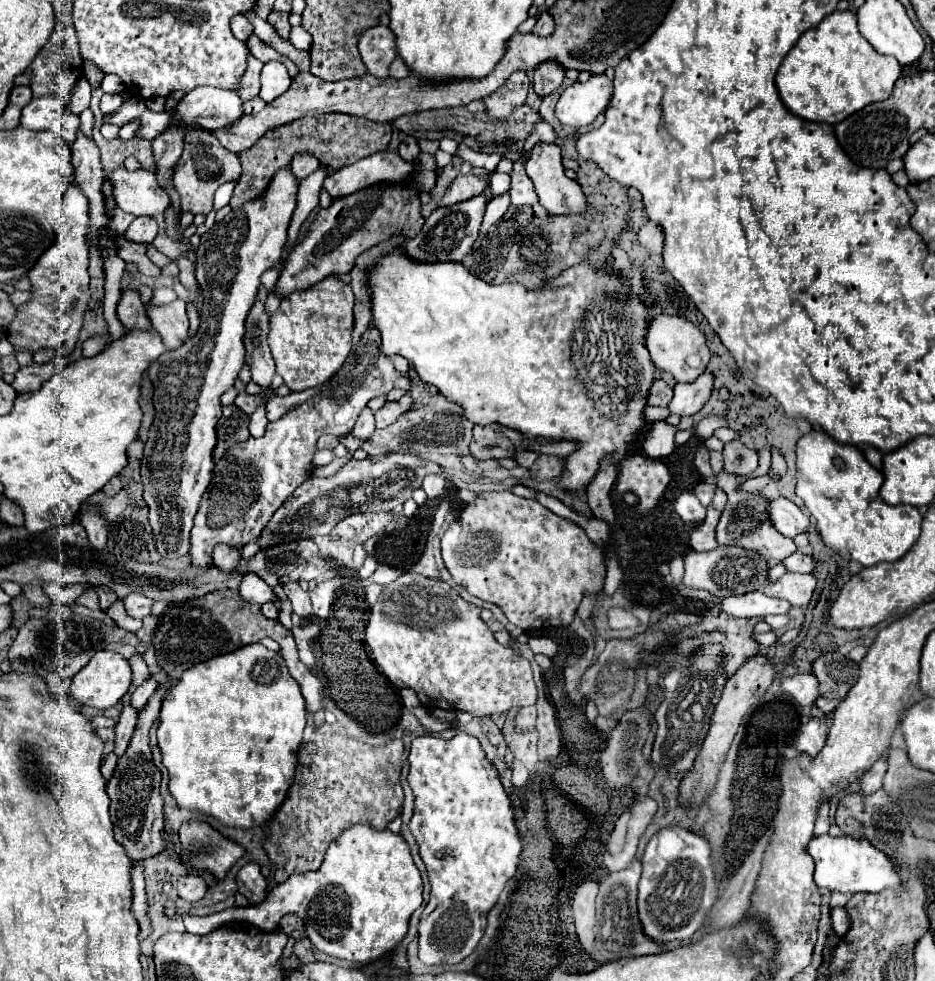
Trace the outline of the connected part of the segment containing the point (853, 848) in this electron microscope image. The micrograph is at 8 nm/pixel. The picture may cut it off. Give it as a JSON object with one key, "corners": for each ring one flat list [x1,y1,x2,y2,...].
{"corners":[[817,836,809,842,809,854,815,860,815,882,831,892,855,894,855,892,881,892,895,890,903,892,905,884,897,868,891,864,889,856,877,850,869,838,849,838,849,836]]}

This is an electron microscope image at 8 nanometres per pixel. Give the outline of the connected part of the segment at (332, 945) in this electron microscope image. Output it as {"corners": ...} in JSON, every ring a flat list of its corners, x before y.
{"corners":[[351,826,329,846,317,872,293,874,283,884,273,886,261,906,229,908,211,916,185,916,185,928,189,934,209,934,235,920,271,932,283,914,293,912,303,920,307,938,317,950,349,962,371,964,395,950,405,938,409,916,423,902,421,884,421,874,401,834]]}

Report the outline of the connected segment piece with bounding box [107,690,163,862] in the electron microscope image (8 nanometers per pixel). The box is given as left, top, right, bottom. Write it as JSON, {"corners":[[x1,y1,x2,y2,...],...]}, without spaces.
{"corners":[[157,690,147,706,139,712,139,722,135,726,131,744,127,752,119,758,117,768,113,778,107,782,107,794,111,798,111,820,115,826,115,838,121,842,127,850,127,856,133,862,145,860,147,856,153,856,163,850,163,798,159,794,159,784,161,784,161,772,151,760,151,750,149,750,149,728,159,716,161,700,159,696,161,690]]}

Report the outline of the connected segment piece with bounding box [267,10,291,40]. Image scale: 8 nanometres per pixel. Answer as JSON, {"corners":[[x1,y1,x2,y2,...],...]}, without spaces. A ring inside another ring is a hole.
{"corners":[[273,10,273,12,269,14,269,18,267,18,267,22,269,22,269,24,279,32,279,36,285,38,285,40,289,38,289,28,291,28,291,24,289,24,287,18,289,18,287,12,275,12,275,10]]}

